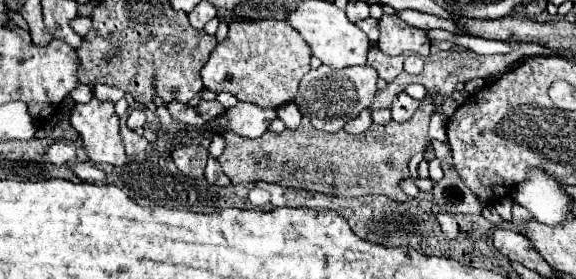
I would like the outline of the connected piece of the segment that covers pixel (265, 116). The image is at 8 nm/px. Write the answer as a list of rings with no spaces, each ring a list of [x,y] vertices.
[[[237,102],[231,110],[225,112],[223,118],[217,118],[215,122],[203,126],[203,132],[209,130],[231,130],[245,138],[261,136],[271,122],[277,118],[277,112],[273,108],[261,108],[251,102]]]

